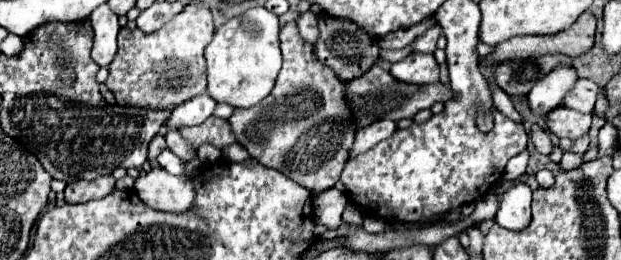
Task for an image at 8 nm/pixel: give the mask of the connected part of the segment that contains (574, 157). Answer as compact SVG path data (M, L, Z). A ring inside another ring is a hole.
M566 152L566 154L562 156L560 168L562 168L562 170L574 170L574 168L582 166L582 162L584 162L584 158L582 158L580 154L576 154L576 152Z

